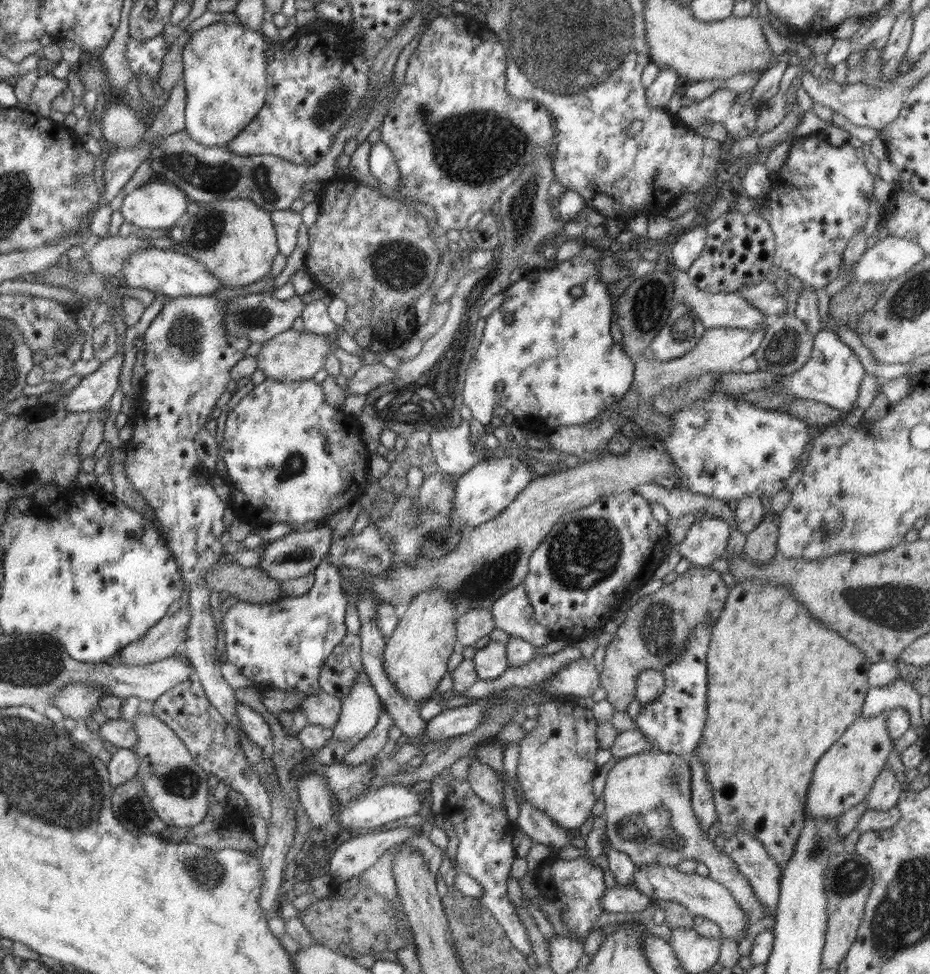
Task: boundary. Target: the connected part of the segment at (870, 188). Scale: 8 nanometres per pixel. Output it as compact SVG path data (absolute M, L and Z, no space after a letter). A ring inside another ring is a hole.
M814 134L794 138L791 142L788 158L782 168L769 173L772 185L762 198L752 199L733 192L730 197L732 210L742 214L754 214L766 220L774 234L775 248L772 267L768 271L768 280L775 282L788 275L796 276L804 285L822 289L839 276L842 256L848 241L856 234L864 232L868 220L868 208L875 199L874 176L865 165L865 152L854 148L850 143L832 146L828 141L818 140Z

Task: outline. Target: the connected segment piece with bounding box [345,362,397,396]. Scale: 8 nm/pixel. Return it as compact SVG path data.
M382 363L362 365L352 378L348 378L348 395L366 395L370 394L375 388L395 380L395 372Z

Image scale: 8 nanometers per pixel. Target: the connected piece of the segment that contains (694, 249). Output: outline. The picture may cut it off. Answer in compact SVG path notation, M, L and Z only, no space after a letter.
M704 226L688 228L672 246L672 262L680 271L688 271L698 259L706 239Z

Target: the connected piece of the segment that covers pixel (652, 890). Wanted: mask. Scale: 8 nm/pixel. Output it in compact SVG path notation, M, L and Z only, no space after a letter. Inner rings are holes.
M637 866L634 875L636 890L654 900L672 900L685 906L694 916L698 915L715 922L725 938L740 941L747 936L746 924L749 922L747 912L736 902L729 890L723 884L714 882L709 876L703 877L698 873L686 874L677 866Z

